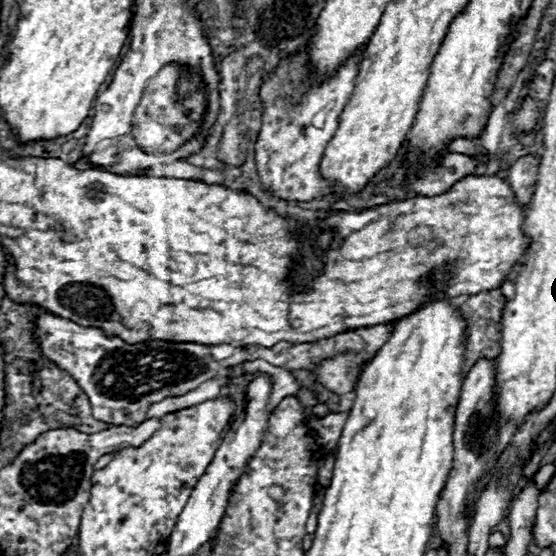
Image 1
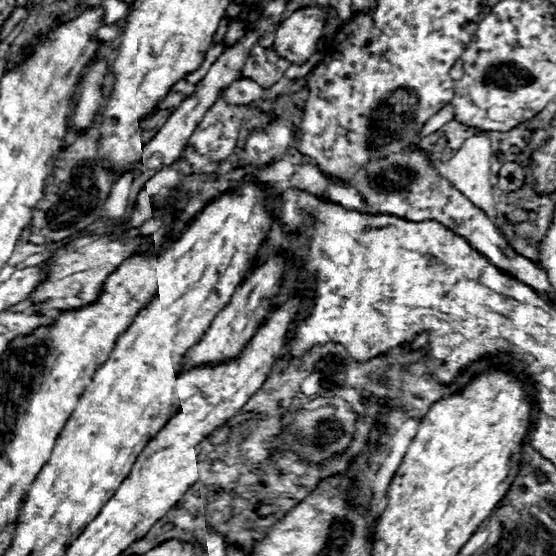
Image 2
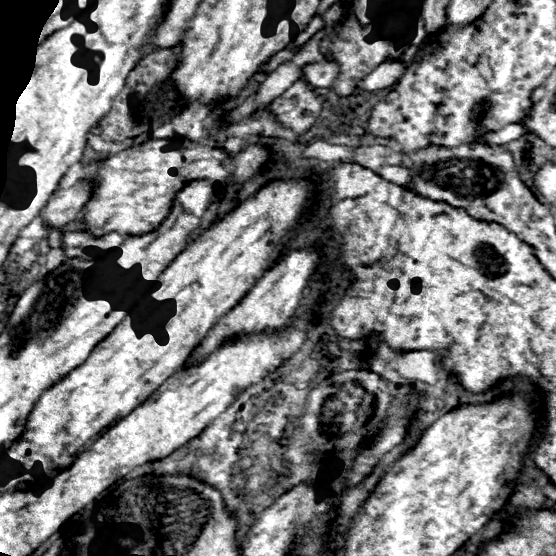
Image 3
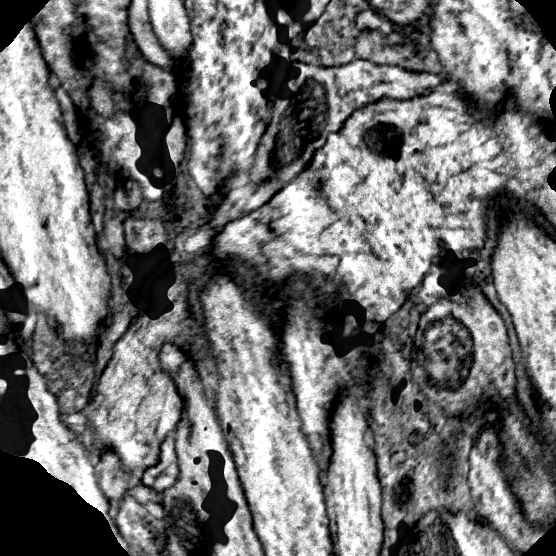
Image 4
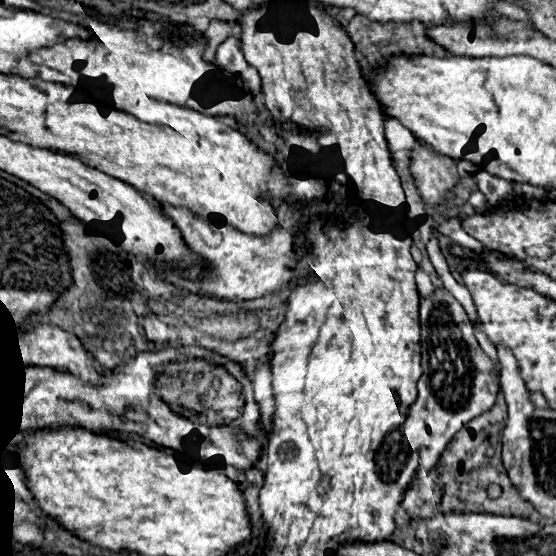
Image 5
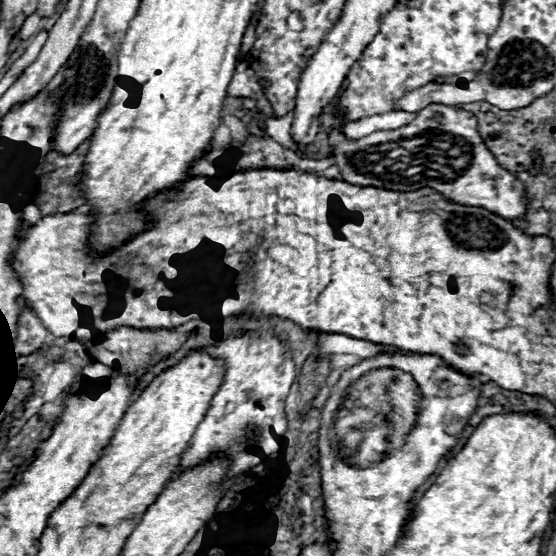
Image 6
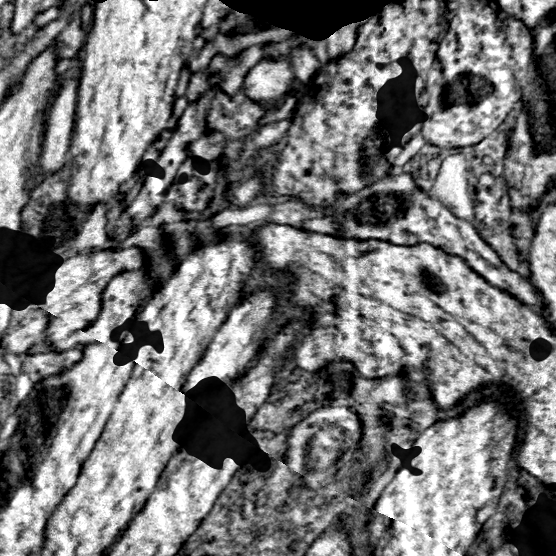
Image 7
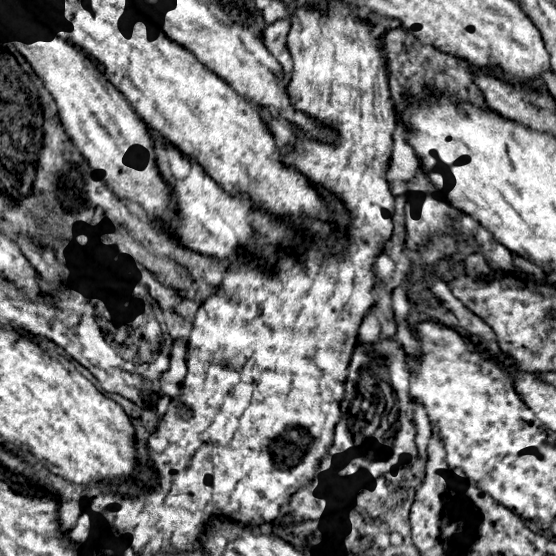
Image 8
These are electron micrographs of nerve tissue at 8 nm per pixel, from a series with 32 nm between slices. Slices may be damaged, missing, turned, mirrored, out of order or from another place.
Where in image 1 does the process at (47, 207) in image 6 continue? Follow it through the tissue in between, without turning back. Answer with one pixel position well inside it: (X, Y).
(482, 311)

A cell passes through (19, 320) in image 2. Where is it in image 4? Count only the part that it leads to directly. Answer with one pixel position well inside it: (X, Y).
(161, 478)

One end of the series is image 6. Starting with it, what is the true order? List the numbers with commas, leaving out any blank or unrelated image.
6, 1, 5, 8, 4, 3, 7, 2

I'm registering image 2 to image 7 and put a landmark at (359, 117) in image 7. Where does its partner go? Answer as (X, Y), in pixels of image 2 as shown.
(379, 80)

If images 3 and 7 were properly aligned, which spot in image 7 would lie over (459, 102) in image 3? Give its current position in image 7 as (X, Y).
(355, 140)

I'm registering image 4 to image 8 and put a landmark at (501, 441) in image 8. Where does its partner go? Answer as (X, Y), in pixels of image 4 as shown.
(230, 26)

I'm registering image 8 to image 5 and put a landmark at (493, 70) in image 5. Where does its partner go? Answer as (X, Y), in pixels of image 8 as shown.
(518, 139)

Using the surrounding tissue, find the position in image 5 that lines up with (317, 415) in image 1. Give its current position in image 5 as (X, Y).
(480, 201)

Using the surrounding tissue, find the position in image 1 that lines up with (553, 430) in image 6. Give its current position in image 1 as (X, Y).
(10, 119)

